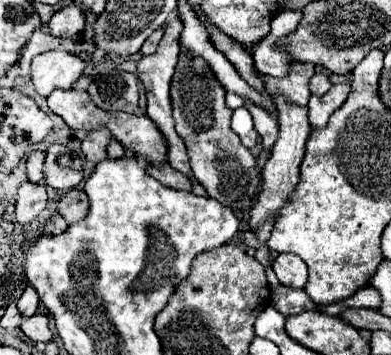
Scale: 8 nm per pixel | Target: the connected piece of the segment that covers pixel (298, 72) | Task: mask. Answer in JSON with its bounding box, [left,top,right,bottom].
[258,63,314,107]

